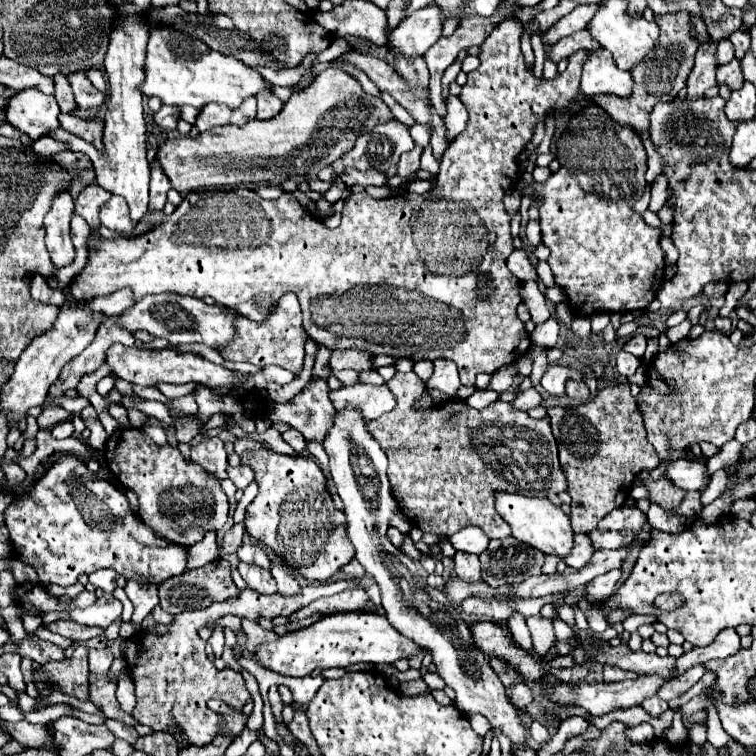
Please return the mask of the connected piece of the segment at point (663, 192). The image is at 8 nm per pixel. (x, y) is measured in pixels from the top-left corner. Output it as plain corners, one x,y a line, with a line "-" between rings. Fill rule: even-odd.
659,175
659,177
657,177
653,183
649,209
655,211
656,213
658,213
658,211
666,203
669,196
667,185
668,182
664,175

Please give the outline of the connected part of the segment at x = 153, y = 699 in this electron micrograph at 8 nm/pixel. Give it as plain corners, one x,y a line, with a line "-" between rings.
337,581
327,585
305,585
301,589
301,595
295,599
285,599
279,593
259,595
259,593
253,593
249,587
245,587
239,591
239,595
227,601
215,601
205,609
173,615
173,621
167,625
167,633
163,635
153,631
143,631
143,629
137,631
133,637
125,639
123,643
123,659
131,673
131,679
135,685
135,697
137,697
135,719
141,725
151,725
155,731
165,731
171,725
171,719
175,719
175,723
181,725
181,729
189,737
191,745
209,745
209,741
213,741
221,733
223,715
213,713
207,707
207,701
219,699
219,701
225,701
231,709
241,711
245,703
251,699
251,693
247,691
245,679
241,673
219,671
211,663
211,659
205,653
205,641
199,637
197,631
205,625
215,623
223,615
237,615
241,619
245,617
255,623
259,621
259,617
275,619
279,615
291,615
299,607
305,607
319,597
335,595
351,587
355,587
355,583
347,583
347,581

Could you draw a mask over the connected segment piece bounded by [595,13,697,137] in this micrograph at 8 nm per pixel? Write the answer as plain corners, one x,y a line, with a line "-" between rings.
675,13
675,15
659,15
657,25
661,29
661,45
657,45
657,53
649,57
649,61
643,61
633,69
631,77
635,81
633,93
629,99
621,97
595,97
595,103
603,107
617,123
627,125
633,129
639,137
649,135
649,113
657,103
669,103
675,99
675,95
685,87
685,81
693,69
693,59
697,51
697,43
691,39
689,33
689,15
687,13

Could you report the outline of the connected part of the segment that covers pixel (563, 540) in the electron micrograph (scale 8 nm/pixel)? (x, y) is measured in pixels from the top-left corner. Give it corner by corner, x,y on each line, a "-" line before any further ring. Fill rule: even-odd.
497,493
495,497
495,509
497,513
509,523
511,535
535,549
539,549
545,555
557,555
557,557
567,557
573,549
573,529
569,517
553,505
549,499
533,499
533,497
523,497
523,495
511,495
511,493

